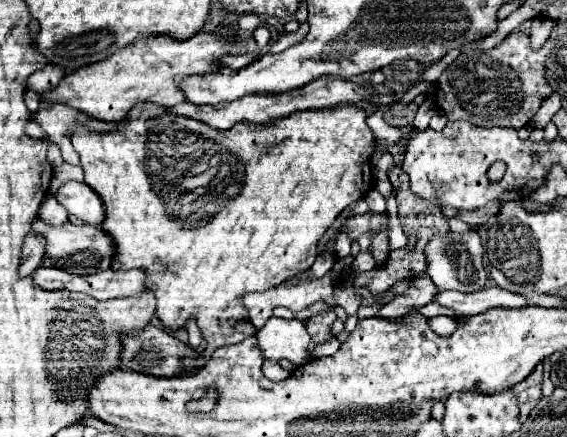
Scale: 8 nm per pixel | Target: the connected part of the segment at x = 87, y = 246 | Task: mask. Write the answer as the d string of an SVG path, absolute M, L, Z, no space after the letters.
M37 217L31 225L31 231L35 235L41 235L45 237L47 245L45 245L45 253L43 257L49 257L55 261L53 267L59 267L59 269L65 269L73 275L95 275L99 271L105 271L109 269L109 259L113 255L113 243L111 243L111 237L107 237L99 227L93 227L93 225L73 225L73 223L65 223L65 225L59 225L59 227L51 227L47 225L41 217Z

